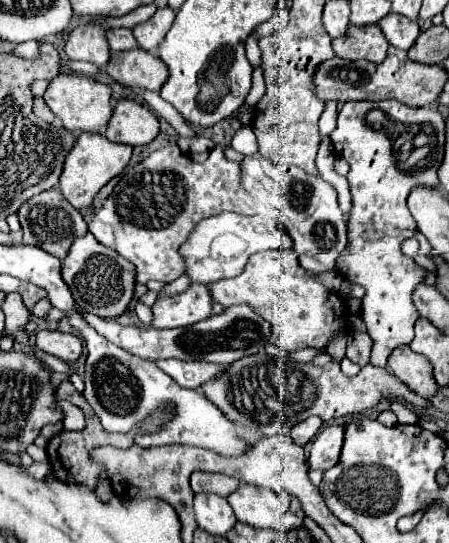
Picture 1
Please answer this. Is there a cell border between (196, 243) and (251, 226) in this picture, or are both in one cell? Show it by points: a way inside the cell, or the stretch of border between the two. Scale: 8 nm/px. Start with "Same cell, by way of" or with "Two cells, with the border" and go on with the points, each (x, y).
Same cell, by way of (210, 236)

